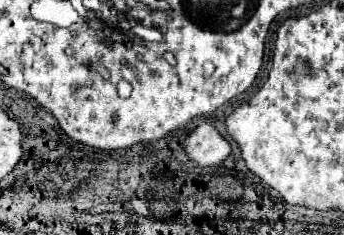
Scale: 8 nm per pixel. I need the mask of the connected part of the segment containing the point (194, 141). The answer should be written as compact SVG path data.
M201 123L185 139L185 151L195 165L211 167L211 165L219 165L229 157L231 145L211 123Z

